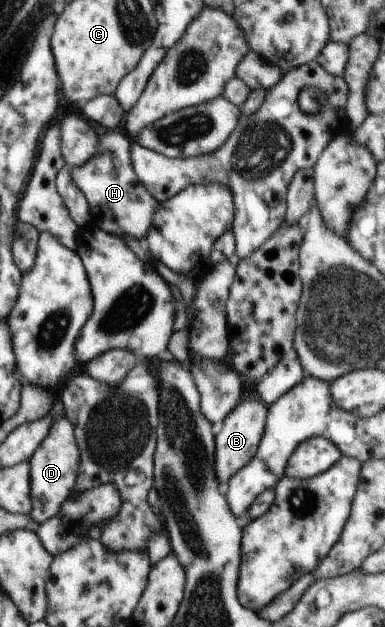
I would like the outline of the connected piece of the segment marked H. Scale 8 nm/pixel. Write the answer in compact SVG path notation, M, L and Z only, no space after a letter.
M111 131L99 136L97 144L97 154L94 157L80 167L70 167L71 180L84 194L91 214L100 214L104 218L98 222L102 231L116 236L125 234L144 241L159 203L134 173L130 159L131 139Z

